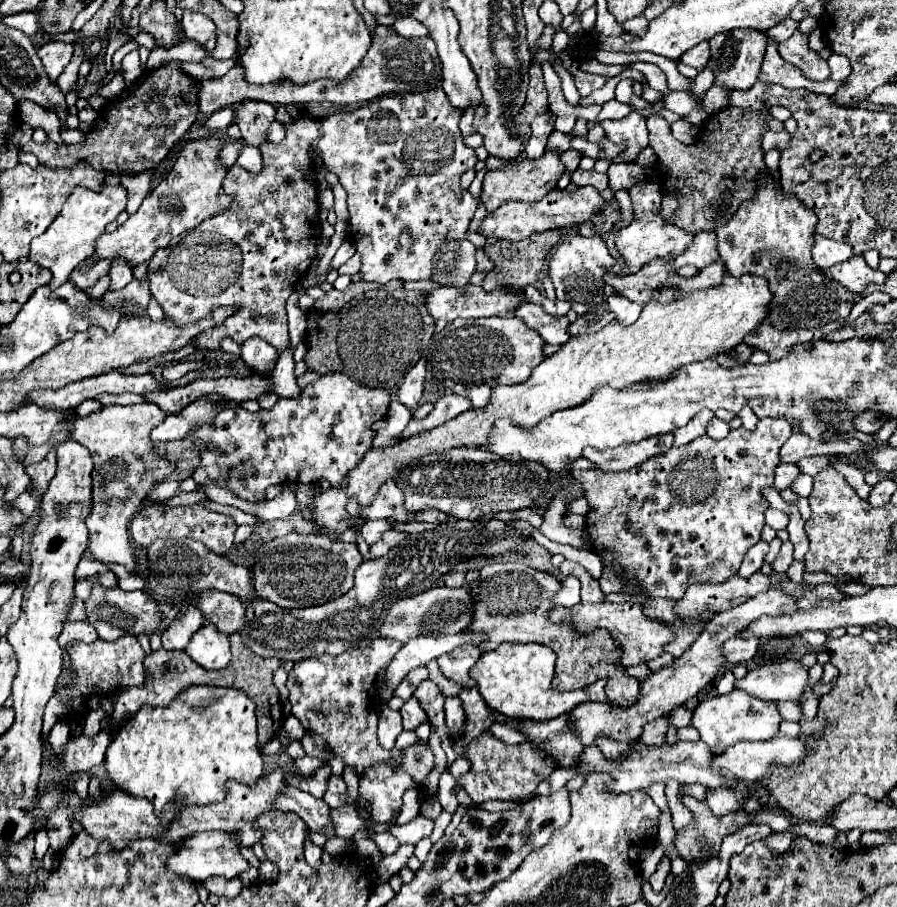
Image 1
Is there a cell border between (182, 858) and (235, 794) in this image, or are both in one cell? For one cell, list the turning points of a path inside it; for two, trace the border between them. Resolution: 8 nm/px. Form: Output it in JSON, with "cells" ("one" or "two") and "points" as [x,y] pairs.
{"cells":"two","points":[[177,846],[182,844],[183,839],[197,833],[224,831],[225,833],[229,832],[231,835],[235,835],[235,839],[243,847]]}

